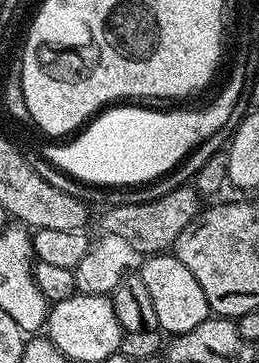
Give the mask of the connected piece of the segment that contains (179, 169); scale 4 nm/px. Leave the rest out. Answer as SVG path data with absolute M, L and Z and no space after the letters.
M224 122L213 135L207 136L192 152L188 152L176 168L172 168L170 172L157 177L156 180L150 180L148 184L133 184L130 186L96 186L93 184L84 184L75 180L67 172L61 171L57 165L53 165L47 161L42 151L28 151L26 158L29 166L33 166L33 170L37 170L37 174L41 174L41 178L45 178L45 182L49 182L49 186L57 186L57 190L65 190L65 194L78 196L86 201L88 205L103 204L102 206L114 206L116 204L144 204L150 200L156 200L165 194L169 194L175 188L190 185L194 181L197 170L201 170L201 166L205 166L205 162L209 162L209 158L213 158L213 154L224 151L228 147L231 137L235 135L235 129L236 125L234 123Z

